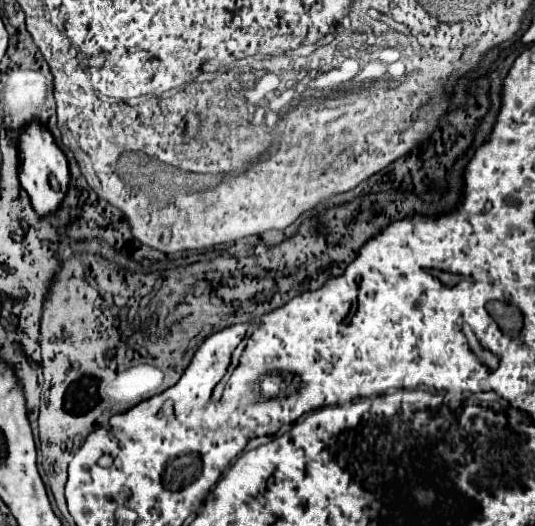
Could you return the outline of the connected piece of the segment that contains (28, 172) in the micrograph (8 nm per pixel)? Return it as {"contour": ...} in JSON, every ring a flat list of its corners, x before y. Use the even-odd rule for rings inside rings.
{"contour":[[31,121,23,127,23,131,19,133,19,181,23,185,23,189,29,193,33,209,37,211,37,215,45,217,51,215,59,209,61,199,67,193,67,185,69,185,69,165,67,159,63,155,63,151,57,147,53,135,49,133,49,129,37,121],[49,173,55,175,57,179,57,187,51,187,47,177]]}

